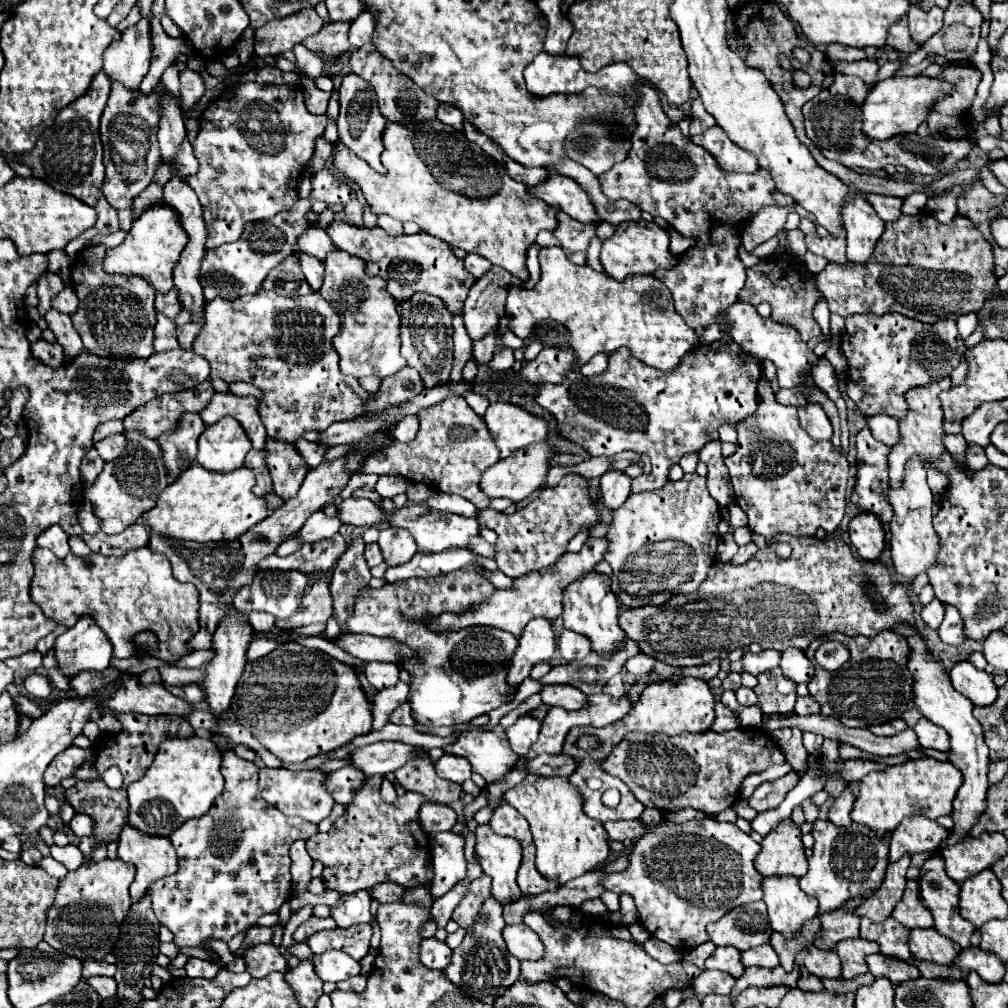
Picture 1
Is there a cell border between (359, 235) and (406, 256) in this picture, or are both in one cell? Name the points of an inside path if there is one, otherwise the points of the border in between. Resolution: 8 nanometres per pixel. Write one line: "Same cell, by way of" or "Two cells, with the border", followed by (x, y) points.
Same cell, by way of (404, 250)

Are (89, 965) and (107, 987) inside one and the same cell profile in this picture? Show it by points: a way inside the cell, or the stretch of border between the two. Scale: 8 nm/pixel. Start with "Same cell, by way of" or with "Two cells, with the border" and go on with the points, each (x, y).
Two cells, with the border (84, 980), (86, 978), (93, 978), (98, 976), (114, 977)

